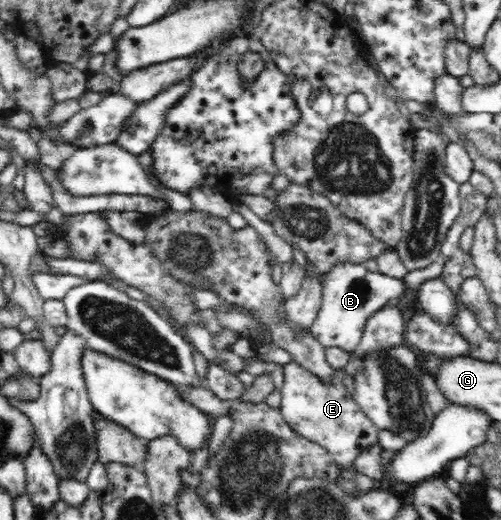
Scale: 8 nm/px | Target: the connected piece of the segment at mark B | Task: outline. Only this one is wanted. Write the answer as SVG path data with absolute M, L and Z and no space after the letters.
M337 263L328 273L322 275L322 279L323 298L317 318L309 329L310 333L325 348L337 347L348 353L357 348L366 320L405 292L403 279L371 272L363 263Z

